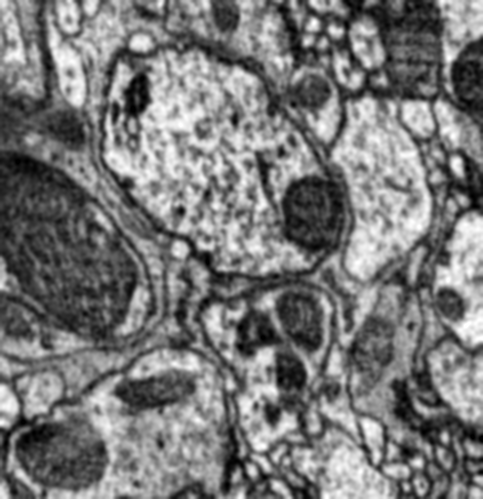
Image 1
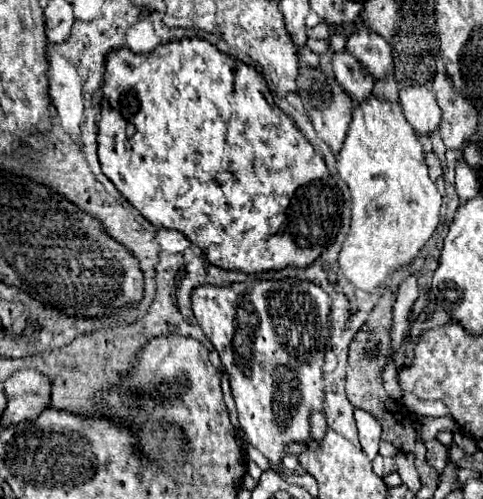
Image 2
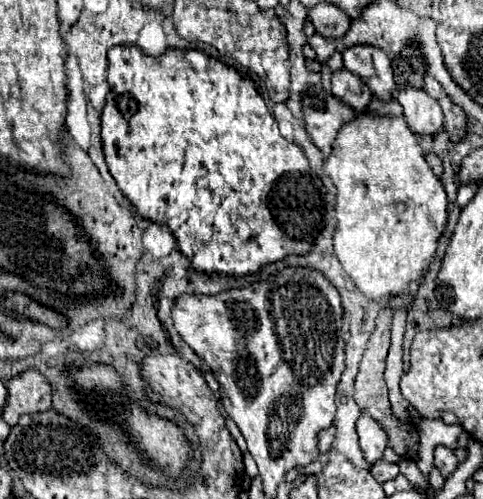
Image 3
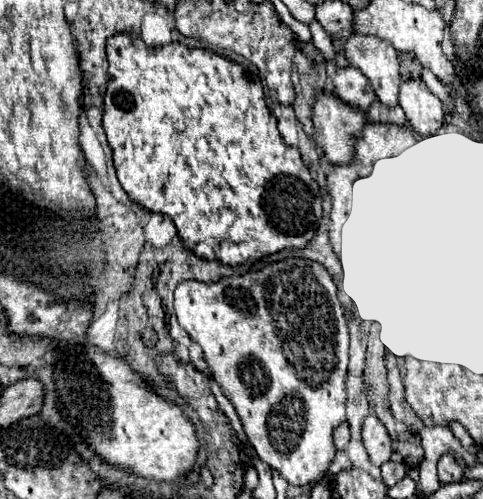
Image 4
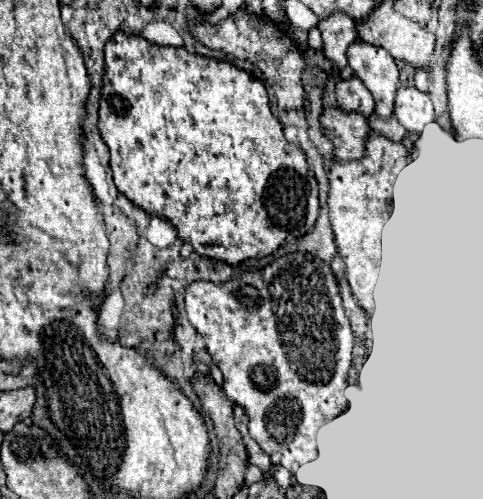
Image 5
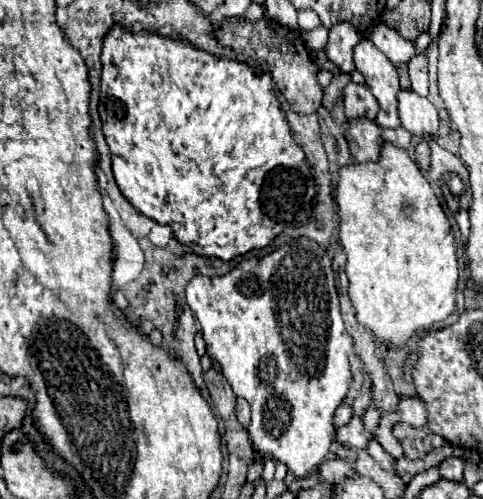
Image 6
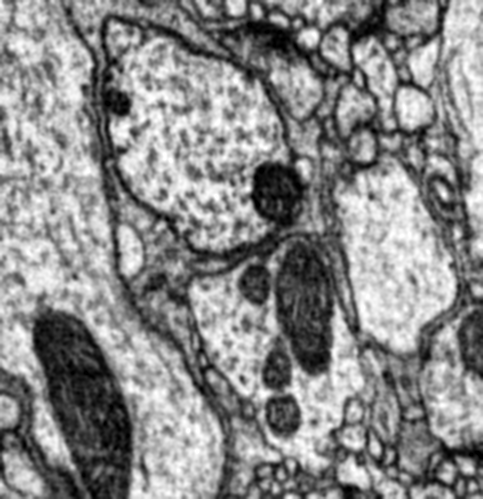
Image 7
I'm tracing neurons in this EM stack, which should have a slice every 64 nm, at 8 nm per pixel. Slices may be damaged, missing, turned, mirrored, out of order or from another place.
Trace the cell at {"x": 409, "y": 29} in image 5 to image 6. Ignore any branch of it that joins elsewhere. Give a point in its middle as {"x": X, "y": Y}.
{"x": 396, "y": 49}

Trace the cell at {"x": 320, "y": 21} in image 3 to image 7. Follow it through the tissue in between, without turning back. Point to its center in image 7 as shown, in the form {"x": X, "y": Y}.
{"x": 335, "y": 49}

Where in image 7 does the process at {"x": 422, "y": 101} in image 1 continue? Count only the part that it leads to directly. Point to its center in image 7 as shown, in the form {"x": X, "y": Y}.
{"x": 414, "y": 108}

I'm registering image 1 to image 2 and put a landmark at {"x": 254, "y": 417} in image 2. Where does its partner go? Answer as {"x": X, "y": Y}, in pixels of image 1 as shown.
{"x": 252, "y": 416}

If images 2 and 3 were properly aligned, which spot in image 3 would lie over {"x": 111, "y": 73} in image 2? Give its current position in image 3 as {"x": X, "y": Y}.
{"x": 117, "y": 71}

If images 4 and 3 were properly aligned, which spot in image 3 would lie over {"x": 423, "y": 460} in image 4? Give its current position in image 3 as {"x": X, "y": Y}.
{"x": 420, "y": 454}

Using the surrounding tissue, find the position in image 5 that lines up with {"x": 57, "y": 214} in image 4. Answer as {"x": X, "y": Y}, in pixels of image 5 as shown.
{"x": 45, "y": 205}

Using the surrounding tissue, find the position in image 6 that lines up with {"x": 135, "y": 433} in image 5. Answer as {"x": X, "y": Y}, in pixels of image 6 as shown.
{"x": 142, "y": 436}

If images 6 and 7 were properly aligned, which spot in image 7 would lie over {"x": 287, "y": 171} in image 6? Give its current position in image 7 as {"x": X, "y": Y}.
{"x": 283, "y": 172}

